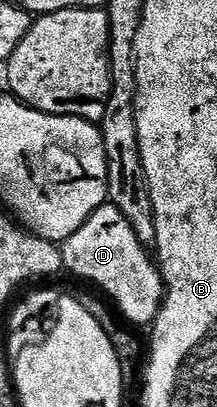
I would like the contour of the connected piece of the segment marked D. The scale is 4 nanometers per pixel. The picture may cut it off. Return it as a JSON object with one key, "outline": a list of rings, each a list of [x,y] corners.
{"outline":[[[106,202],[93,210],[87,222],[83,222],[83,226],[79,226],[71,238],[63,241],[61,259],[66,273],[74,272],[75,275],[98,284],[102,288],[100,291],[112,301],[116,311],[130,325],[149,326],[161,310],[161,302],[165,298],[165,281],[154,257],[150,253],[149,257],[145,252],[148,252],[146,245],[139,242],[131,222],[123,218],[118,208]]]}

